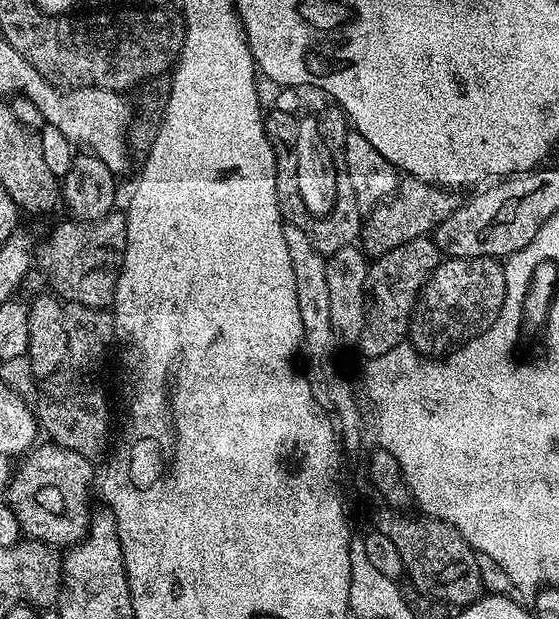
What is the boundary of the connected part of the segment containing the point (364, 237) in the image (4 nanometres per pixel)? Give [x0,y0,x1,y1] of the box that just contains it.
[359,178,458,257]

